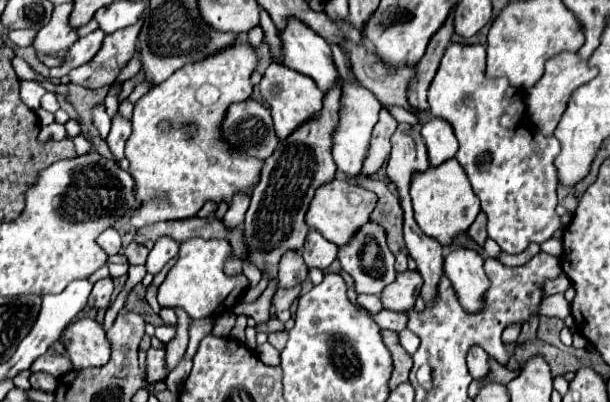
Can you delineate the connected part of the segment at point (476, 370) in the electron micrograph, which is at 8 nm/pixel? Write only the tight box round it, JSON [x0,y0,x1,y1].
[468,348,490,380]

